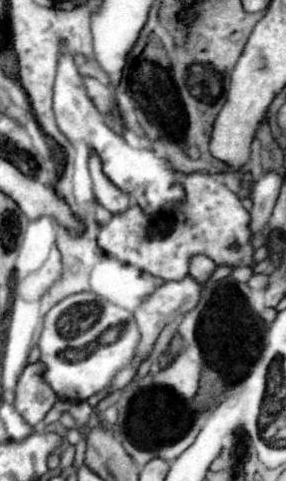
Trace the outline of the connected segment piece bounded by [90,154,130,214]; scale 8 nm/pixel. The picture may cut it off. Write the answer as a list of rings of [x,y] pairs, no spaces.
[[[90,154],[90,174],[92,174],[92,186],[94,186],[94,196],[100,206],[106,210],[118,214],[126,212],[130,208],[130,198],[122,194],[104,174],[102,174],[102,162],[96,154]]]

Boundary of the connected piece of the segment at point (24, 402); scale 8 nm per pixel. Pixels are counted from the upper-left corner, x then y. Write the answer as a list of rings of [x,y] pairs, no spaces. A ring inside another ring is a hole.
[[[42,362],[28,364],[16,386],[14,406],[30,426],[40,424],[52,408],[52,404],[56,402],[52,386],[44,380],[44,370],[46,368]]]

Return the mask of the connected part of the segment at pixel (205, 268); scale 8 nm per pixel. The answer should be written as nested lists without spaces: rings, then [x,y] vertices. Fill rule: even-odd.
[[[194,258],[194,262],[190,262],[190,276],[200,284],[208,282],[210,276],[214,274],[214,270],[216,270],[216,266],[214,266],[214,262],[210,262],[210,258]]]

